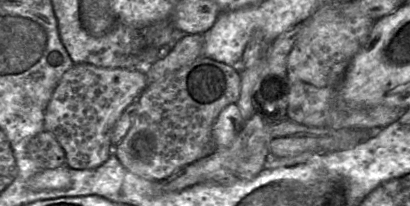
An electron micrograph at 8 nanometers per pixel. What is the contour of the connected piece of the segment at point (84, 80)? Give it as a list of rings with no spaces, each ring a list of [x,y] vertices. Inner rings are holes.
[[[74,64],[64,73],[47,105],[44,128],[52,133],[65,152],[69,169],[95,169],[102,165],[113,153],[112,129],[125,110],[147,87],[144,68],[103,68],[91,64]]]

